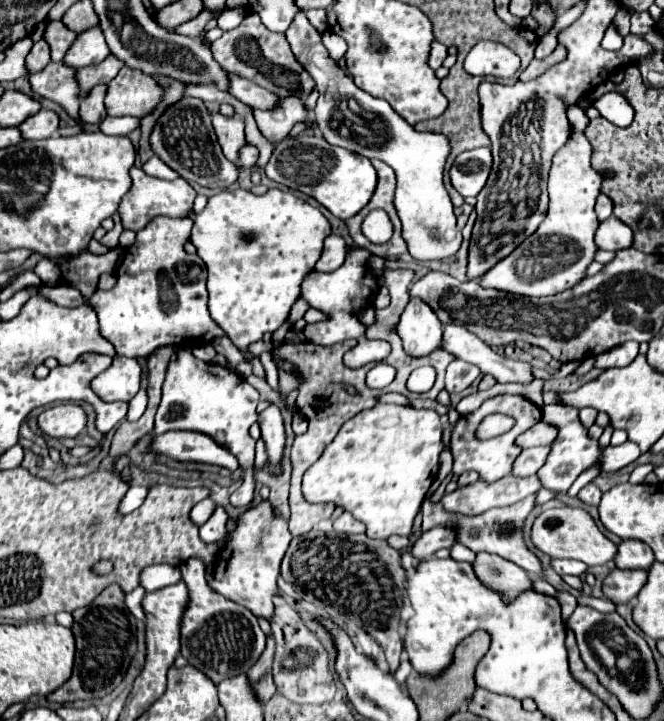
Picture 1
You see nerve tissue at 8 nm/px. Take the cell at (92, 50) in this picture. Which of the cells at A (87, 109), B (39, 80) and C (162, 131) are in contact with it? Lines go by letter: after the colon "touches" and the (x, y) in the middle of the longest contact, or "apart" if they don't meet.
A: apart
B: touches (68, 65)
C: apart

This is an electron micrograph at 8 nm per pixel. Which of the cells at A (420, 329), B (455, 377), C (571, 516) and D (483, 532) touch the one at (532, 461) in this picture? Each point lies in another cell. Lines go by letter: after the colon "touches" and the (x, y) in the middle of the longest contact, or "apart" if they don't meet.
A: apart
B: apart
C: apart
D: apart

